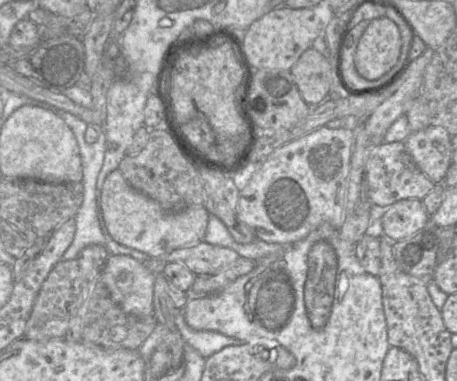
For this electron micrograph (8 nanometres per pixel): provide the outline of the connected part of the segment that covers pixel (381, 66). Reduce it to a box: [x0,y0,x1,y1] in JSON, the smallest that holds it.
[354,18,401,80]

